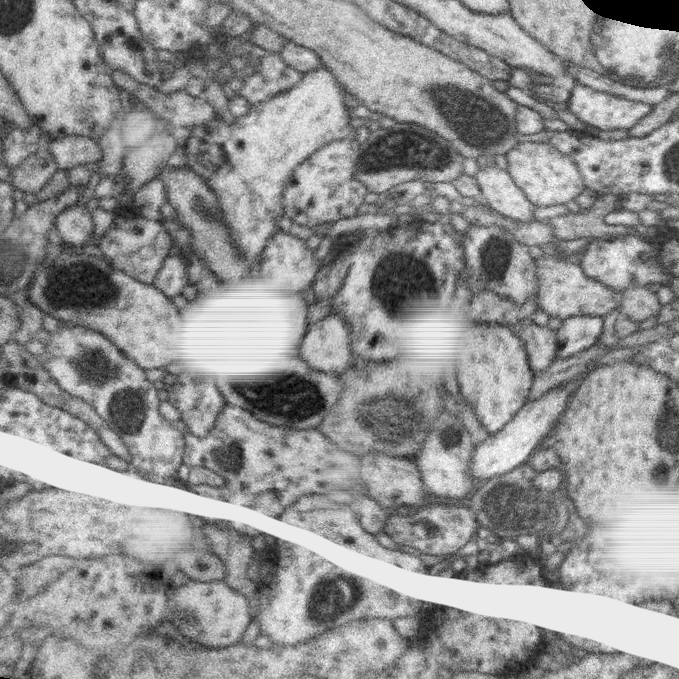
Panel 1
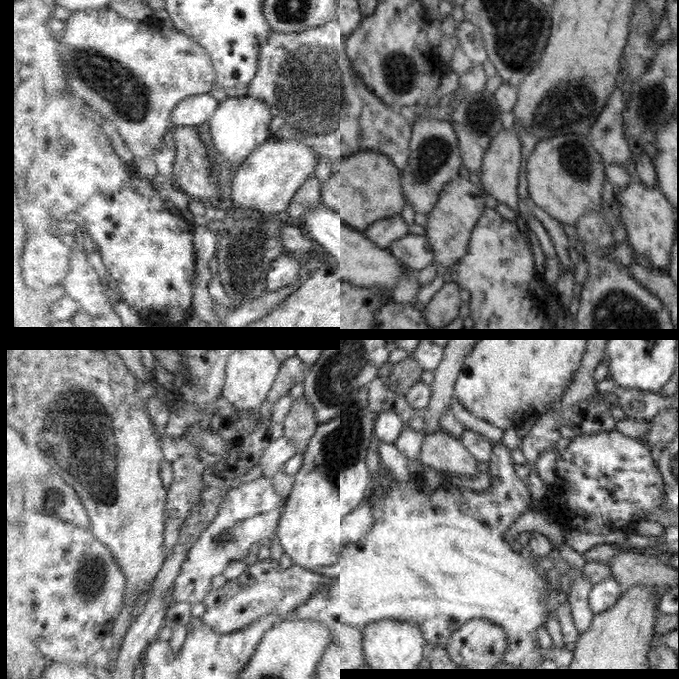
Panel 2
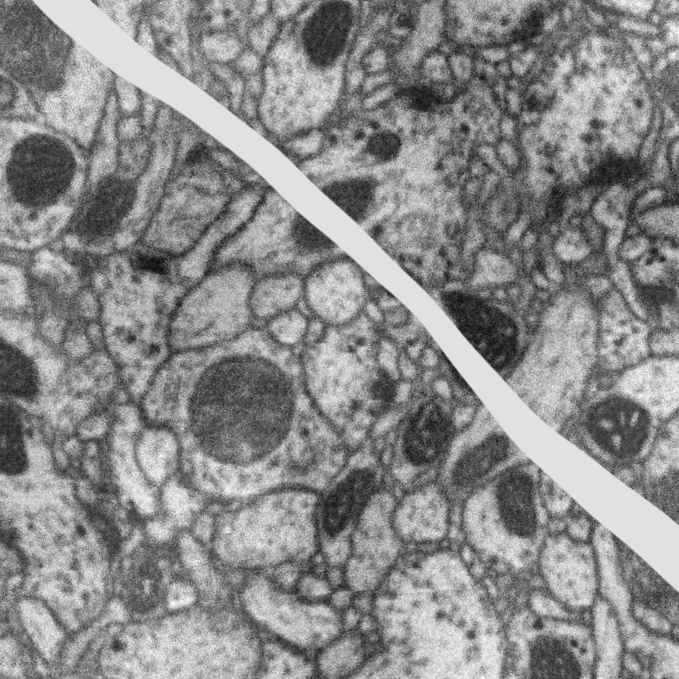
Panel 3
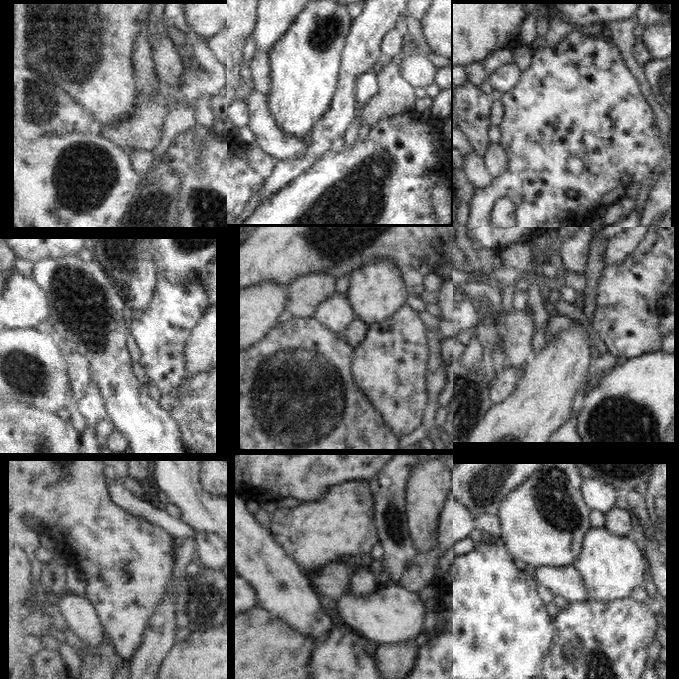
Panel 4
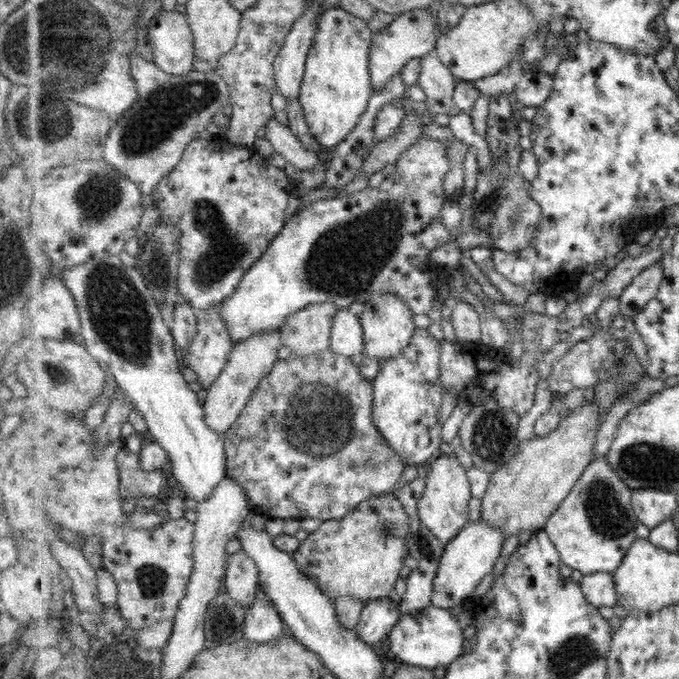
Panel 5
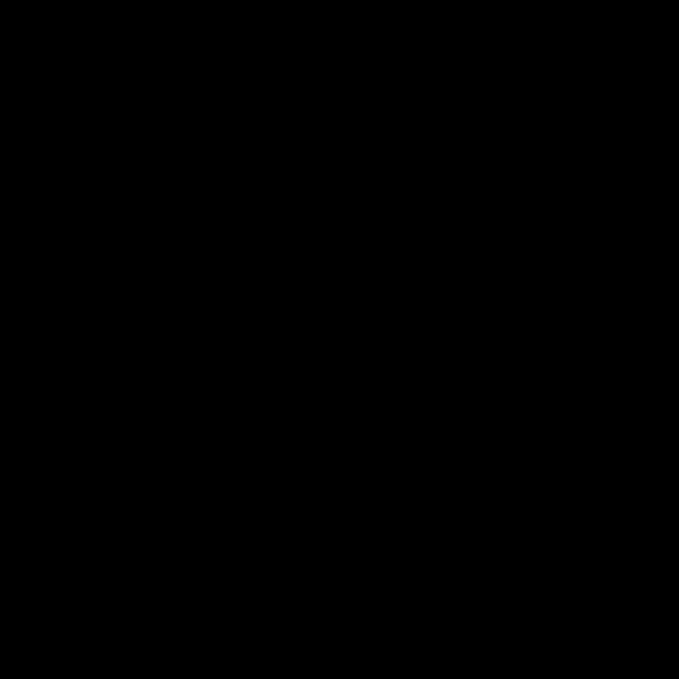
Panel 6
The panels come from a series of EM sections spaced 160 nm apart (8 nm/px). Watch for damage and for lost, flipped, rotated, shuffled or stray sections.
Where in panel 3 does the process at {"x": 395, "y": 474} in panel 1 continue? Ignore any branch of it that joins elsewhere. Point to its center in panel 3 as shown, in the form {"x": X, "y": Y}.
{"x": 159, "y": 450}

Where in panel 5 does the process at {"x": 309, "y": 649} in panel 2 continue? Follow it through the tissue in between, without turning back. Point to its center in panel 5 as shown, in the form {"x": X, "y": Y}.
{"x": 252, "y": 362}

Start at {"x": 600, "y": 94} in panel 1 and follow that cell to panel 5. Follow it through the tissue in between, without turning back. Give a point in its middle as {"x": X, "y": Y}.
{"x": 650, "y": 579}

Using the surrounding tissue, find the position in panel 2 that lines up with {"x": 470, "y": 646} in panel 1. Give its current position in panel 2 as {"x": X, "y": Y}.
{"x": 122, "y": 239}

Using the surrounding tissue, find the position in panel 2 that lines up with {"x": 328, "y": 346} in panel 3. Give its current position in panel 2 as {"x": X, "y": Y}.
{"x": 377, "y": 28}

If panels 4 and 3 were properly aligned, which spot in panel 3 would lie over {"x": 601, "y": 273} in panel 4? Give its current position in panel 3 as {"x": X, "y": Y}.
{"x": 592, "y": 283}

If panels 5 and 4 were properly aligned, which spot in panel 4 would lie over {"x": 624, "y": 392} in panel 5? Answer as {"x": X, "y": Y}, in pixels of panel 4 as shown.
{"x": 586, "y": 365}

